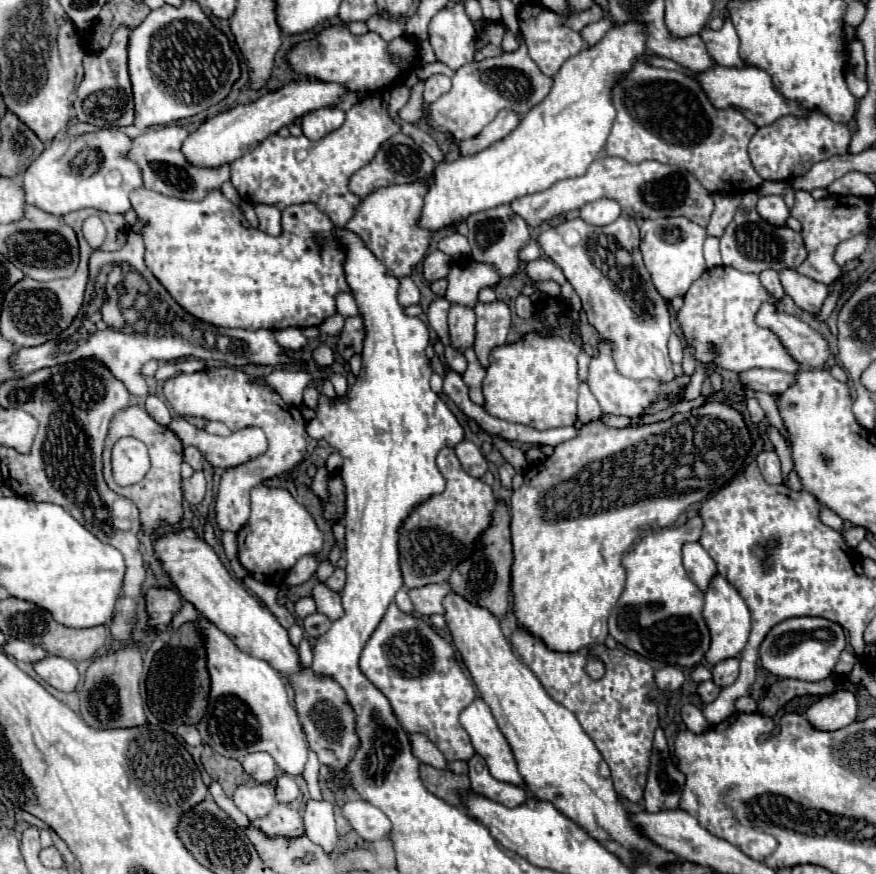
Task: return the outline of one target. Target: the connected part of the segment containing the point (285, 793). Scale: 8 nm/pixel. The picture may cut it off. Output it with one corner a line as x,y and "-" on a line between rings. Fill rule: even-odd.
284,774
284,776
278,780
278,784
276,784
276,800
282,800
282,802
294,802
298,796
300,796
298,784
294,782
292,776

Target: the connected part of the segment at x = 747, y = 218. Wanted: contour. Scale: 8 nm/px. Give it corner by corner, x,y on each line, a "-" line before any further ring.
756,192
744,194
734,220
726,226
720,238
722,264
732,266
740,272
754,272
754,274
760,274
762,270
768,270
768,268
776,272
784,268
798,268
798,264
802,264
802,260
806,258
806,248
802,244
800,234
790,230
788,226
774,226
766,222
756,212
756,198
758,198

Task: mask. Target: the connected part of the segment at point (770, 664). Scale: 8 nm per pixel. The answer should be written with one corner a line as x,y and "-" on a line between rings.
788,618
776,624
760,646
762,666
778,678
796,678
804,682
820,682
832,676
840,654
846,648
842,626
826,618

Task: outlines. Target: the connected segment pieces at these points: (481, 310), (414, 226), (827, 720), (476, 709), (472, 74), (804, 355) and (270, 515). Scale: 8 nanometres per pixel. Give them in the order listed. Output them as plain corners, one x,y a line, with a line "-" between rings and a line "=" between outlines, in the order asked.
494,300
490,304
478,302
474,306
476,312
476,342
474,350
482,366
488,366
488,356
496,346
506,344
506,336
510,330
510,308
502,300
=
434,174
410,184
382,186
362,198
354,216
344,226
344,230
350,230
362,238
368,250
372,250
372,254
380,262
384,262
390,276
396,276
396,278
410,276
412,272
416,272
418,264
428,254
428,246
432,242
434,232
422,228
420,218
422,218
424,196
432,184
434,184
=
840,690
812,704
806,712
806,718
810,720
810,724
814,724
814,728
838,730
852,724
856,720
856,714
858,714
856,696
848,690
=
476,698
474,704
470,704
462,712
460,724
468,732
474,750
486,760
490,774
496,780
510,782
516,786
524,784
516,766
516,758
510,750
510,744
500,732
494,714
490,712
488,704
482,698
=
520,44
520,48
512,54
502,54
498,58
482,62
470,62
458,68
452,78
450,92
442,94
436,102
428,106
424,120
434,130
450,134
458,140
474,138
478,132
482,132
482,128
490,120
494,120
498,110
510,108
516,110
520,116
524,116
530,108
534,108
544,100
550,88
552,88
552,78
544,76
538,70
538,66
528,56
527,46
=
762,304
756,320
760,326
776,332
782,344
786,346
786,350
802,366
808,366
808,368
826,366
828,356
830,356
828,340
820,332
810,328
806,322
786,312
776,312
772,304
=
260,484
250,494
252,514
248,524
238,532
238,560
260,582
280,586
286,572
306,554
316,554
322,548
322,532
288,490
266,488

